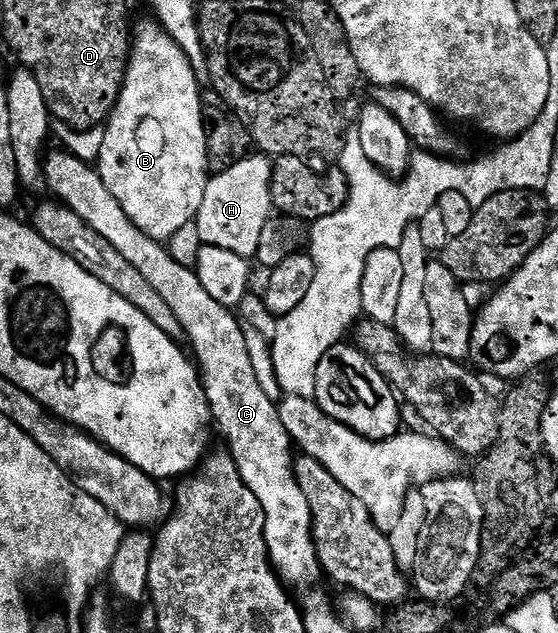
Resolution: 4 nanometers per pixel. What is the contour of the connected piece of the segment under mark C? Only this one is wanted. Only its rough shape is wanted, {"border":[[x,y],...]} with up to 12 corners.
{"border":[[72,151],[47,188],[166,299],[262,503],[273,566],[318,580],[294,442],[229,306],[130,223]]}

